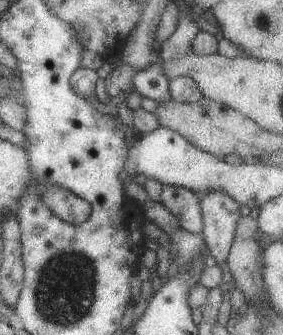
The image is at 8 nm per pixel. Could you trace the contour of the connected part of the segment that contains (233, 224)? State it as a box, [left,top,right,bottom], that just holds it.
[200,191,242,264]

